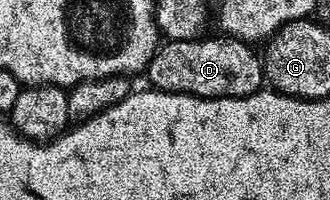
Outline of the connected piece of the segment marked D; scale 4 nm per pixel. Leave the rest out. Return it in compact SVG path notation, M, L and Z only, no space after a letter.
M228 36L205 37L162 41L147 67L148 85L168 94L193 94L196 98L246 98L262 89L266 81L263 58L250 43Z

